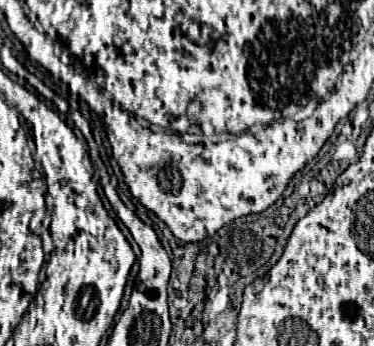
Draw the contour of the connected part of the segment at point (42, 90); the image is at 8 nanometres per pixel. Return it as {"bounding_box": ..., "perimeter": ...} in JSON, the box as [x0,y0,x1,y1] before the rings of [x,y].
{"bounding_box":[26,73,55,100],"perimeter":[[[29,73],[26,77],[26,81],[36,90],[38,95],[44,97],[45,99],[52,100],[55,96],[55,93],[35,75]]]}

